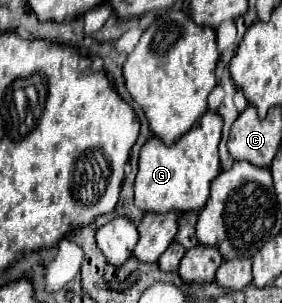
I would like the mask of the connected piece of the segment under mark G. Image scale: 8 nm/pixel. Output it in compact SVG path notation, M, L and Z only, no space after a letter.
M207 111L179 141L173 145L161 143L151 137L143 145L139 155L139 171L135 179L135 205L145 213L167 213L167 211L201 211L209 199L209 187L219 173L219 141L221 125L217 113Z

